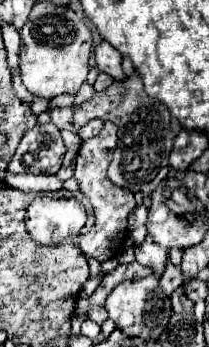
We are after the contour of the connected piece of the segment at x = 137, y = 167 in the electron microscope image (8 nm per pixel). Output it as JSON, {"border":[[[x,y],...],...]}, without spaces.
{"border":[[[137,72],[129,76],[125,82],[111,84],[103,92],[95,92],[93,98],[73,106],[73,118],[77,132],[93,118],[113,120],[119,126],[119,146],[113,152],[107,174],[113,184],[131,192],[141,190],[143,184],[151,182],[157,176],[157,172],[169,164],[167,158],[171,154],[173,140],[181,130],[179,122],[171,118],[169,110],[161,102],[155,102],[145,94],[143,80]]]}

